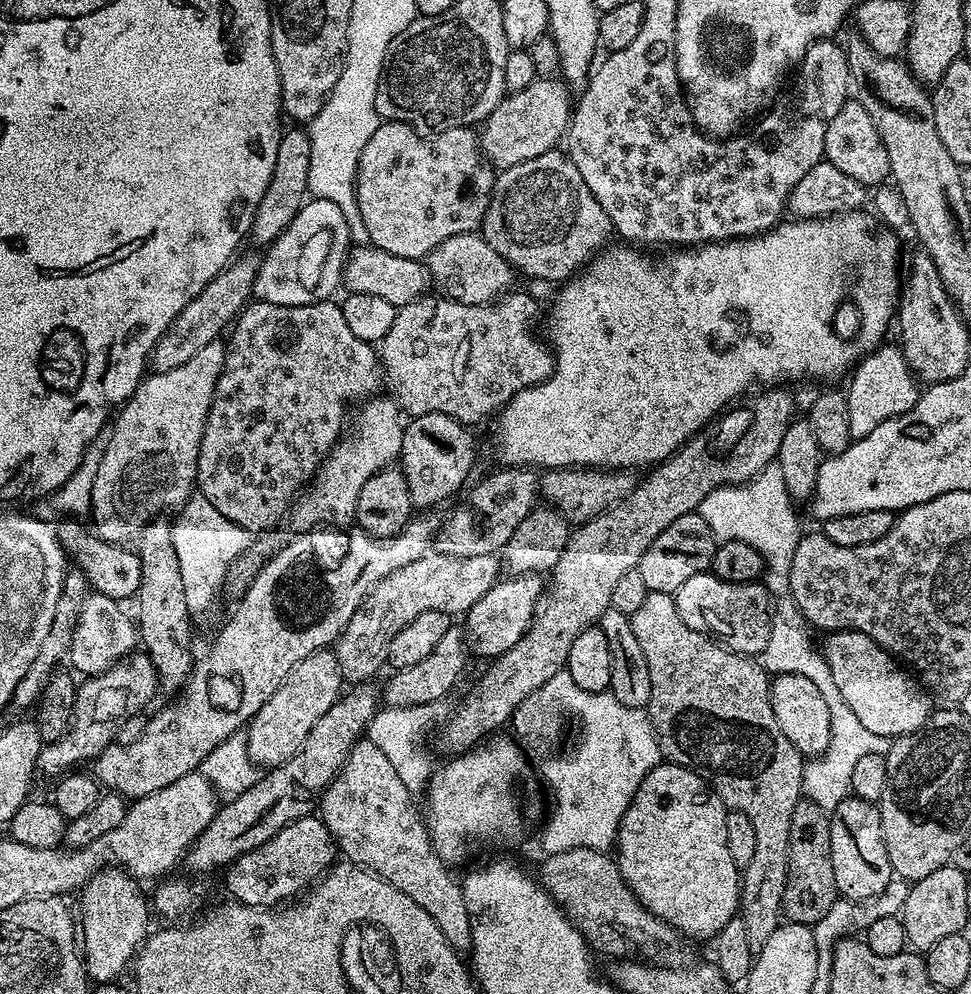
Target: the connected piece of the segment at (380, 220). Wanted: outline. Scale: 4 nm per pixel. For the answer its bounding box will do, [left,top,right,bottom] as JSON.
[356,120,494,261]

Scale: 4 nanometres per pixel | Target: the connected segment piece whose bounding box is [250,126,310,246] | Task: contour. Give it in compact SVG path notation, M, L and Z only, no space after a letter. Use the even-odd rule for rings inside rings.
M288 126L281 131L278 142L278 158L274 162L274 174L258 210L254 214L250 240L267 246L277 240L294 222L298 210L309 199L308 179L310 178L310 138L300 126ZM292 127L292 128L288 128Z

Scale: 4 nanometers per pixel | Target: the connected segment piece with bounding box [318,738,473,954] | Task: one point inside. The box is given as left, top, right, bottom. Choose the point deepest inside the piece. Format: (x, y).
(369, 811)

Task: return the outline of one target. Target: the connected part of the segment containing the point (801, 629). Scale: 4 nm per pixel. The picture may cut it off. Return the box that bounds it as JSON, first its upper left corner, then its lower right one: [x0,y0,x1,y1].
[698,462,890,810]

